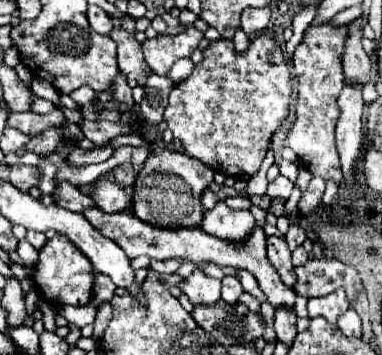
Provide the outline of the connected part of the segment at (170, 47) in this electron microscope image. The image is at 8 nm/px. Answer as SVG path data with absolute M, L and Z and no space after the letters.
M190 25L184 33L174 37L158 35L154 39L146 39L146 43L142 45L144 61L148 63L148 67L152 67L154 73L166 77L168 69L174 65L176 59L190 57L198 49L200 39L202 33L194 25Z

